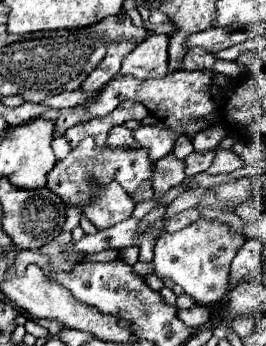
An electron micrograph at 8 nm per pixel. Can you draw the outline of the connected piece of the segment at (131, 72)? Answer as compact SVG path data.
M156 34L140 42L138 48L124 58L118 74L132 76L136 80L166 76L168 74L168 36Z

